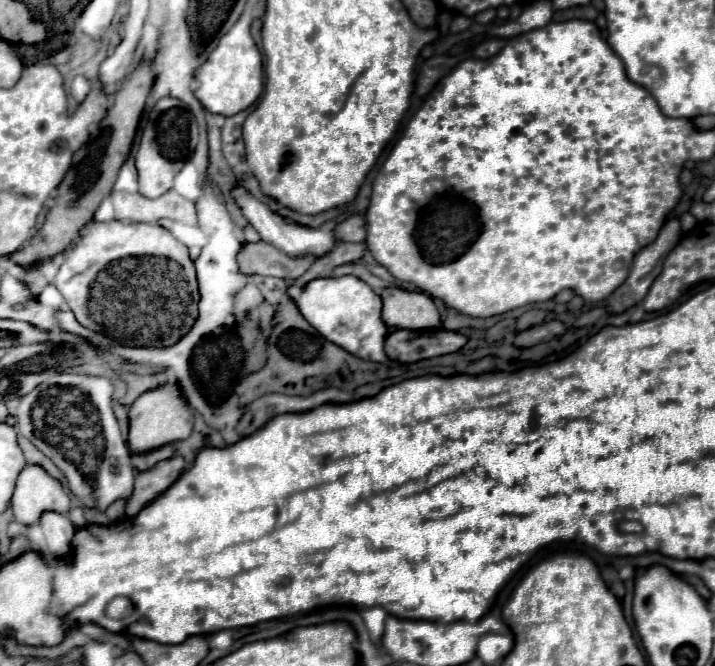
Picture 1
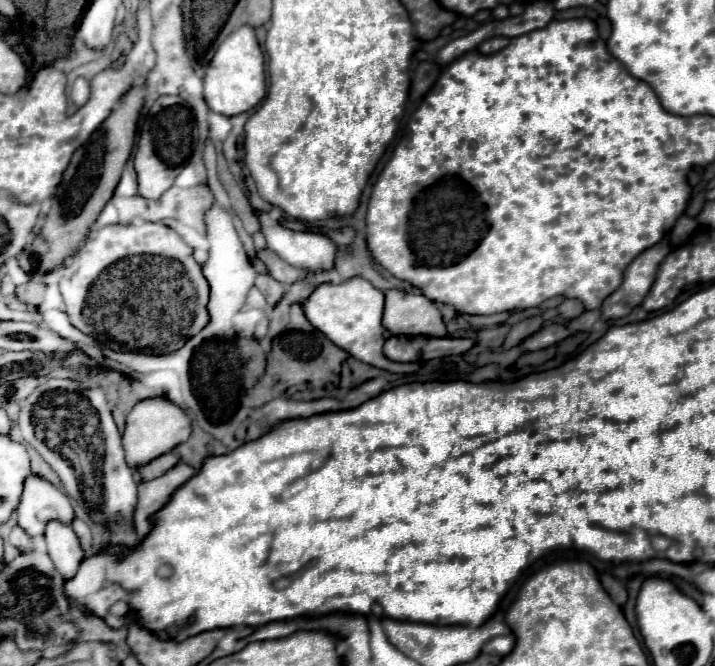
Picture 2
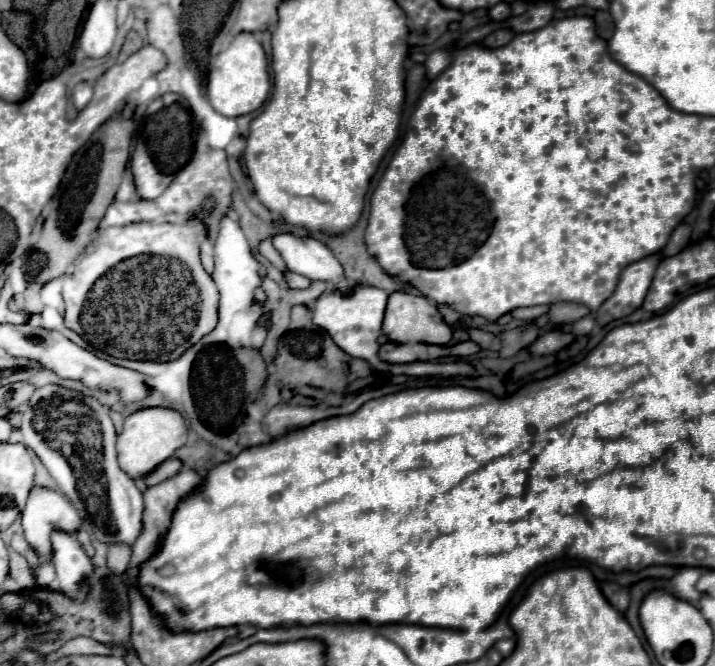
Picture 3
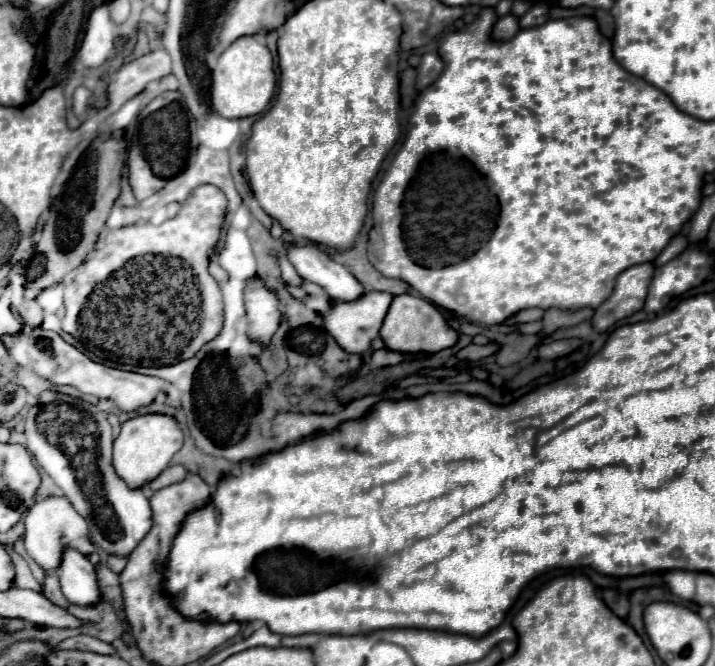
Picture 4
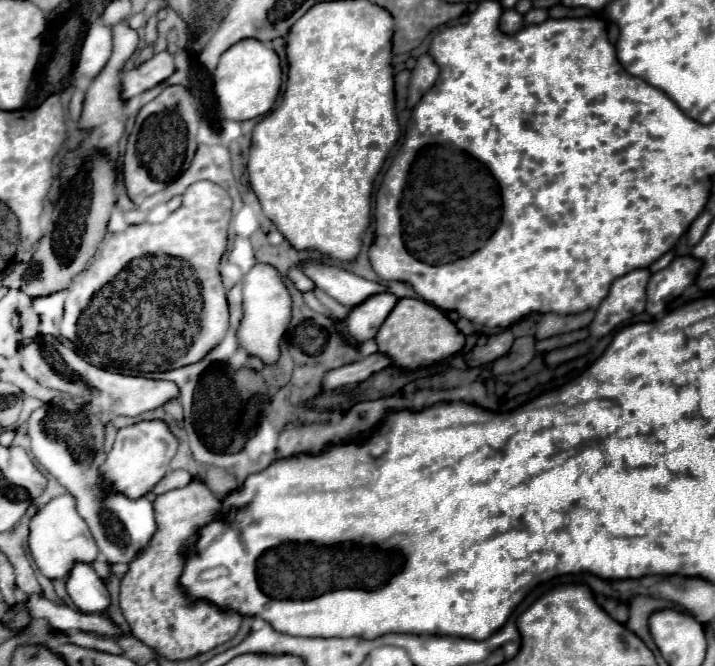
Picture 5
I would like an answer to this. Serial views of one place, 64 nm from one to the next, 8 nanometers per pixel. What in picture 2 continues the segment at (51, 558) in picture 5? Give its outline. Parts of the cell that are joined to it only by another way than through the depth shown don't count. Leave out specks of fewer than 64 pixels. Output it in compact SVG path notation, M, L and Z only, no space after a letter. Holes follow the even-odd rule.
M30 476L24 484L22 502L16 514L20 528L24 528L30 536L42 536L50 520L64 524L74 520L74 510L68 494L38 476Z

